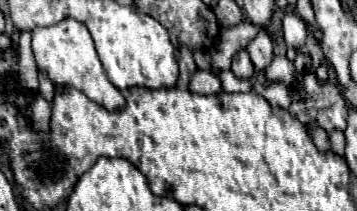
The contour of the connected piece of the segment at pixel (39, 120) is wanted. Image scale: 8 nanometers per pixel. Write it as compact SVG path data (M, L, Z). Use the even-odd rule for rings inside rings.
M39 94L35 102L31 104L33 110L33 130L35 132L49 132L49 120L51 120L51 106L47 100Z

